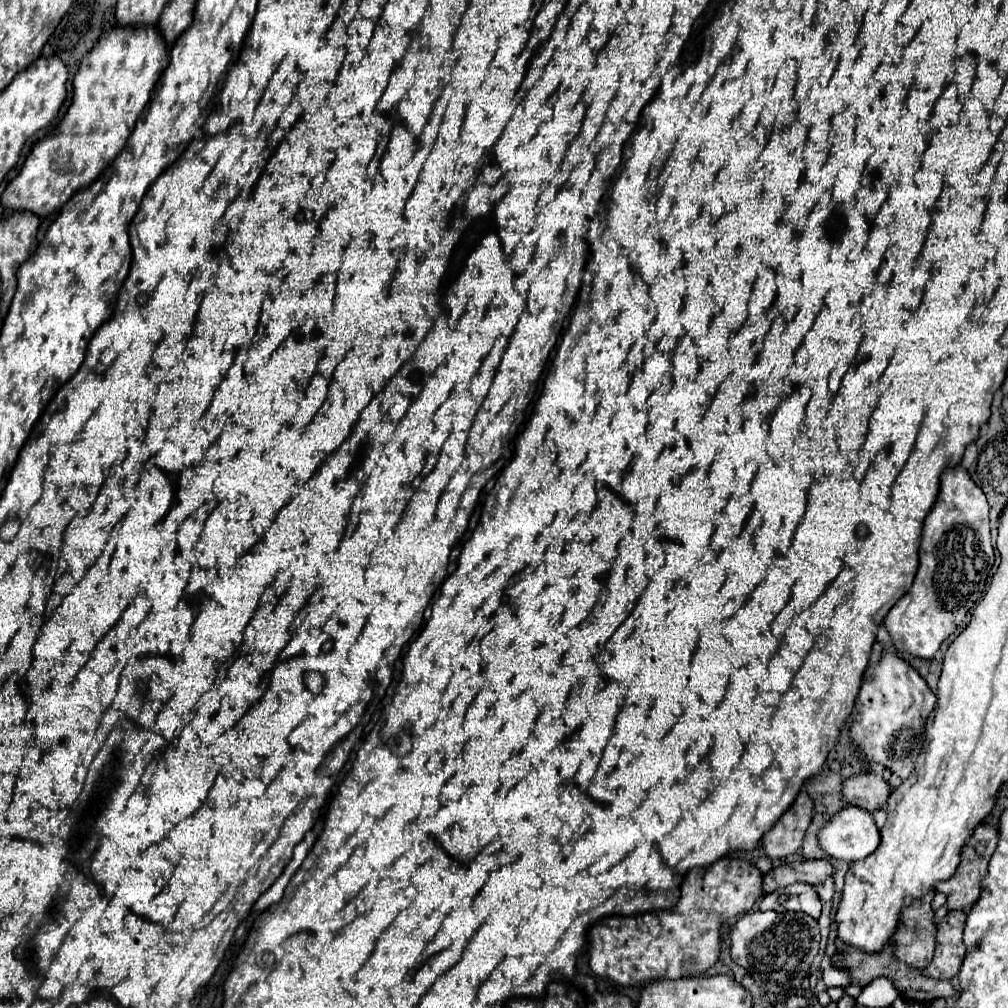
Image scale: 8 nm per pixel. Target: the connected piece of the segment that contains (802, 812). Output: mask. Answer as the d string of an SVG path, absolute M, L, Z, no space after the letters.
M800 792L792 806L778 822L762 836L762 846L770 858L786 858L802 846L802 838L812 820L814 802L806 792Z

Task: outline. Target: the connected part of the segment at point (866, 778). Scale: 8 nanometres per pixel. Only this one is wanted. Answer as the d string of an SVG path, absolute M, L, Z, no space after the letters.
M862 772L856 776L850 776L842 782L840 790L844 802L864 808L868 812L876 812L880 808L886 808L886 800L890 796L890 786L884 782L882 776L872 772Z

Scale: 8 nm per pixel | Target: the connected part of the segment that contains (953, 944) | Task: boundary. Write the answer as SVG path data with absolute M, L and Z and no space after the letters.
M956 910L956 912L948 912L944 920L938 924L934 958L930 966L922 970L924 976L950 980L958 974L966 954L966 946L962 942L964 922L966 922L966 914L962 910Z

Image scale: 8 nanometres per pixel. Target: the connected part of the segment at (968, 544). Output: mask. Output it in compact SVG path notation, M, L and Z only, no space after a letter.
M960 464L946 468L940 476L940 492L926 516L918 556L920 566L914 584L890 608L884 624L898 650L930 660L938 646L954 632L958 620L966 620L968 610L974 608L976 600L982 596L986 576L994 564L988 500Z

